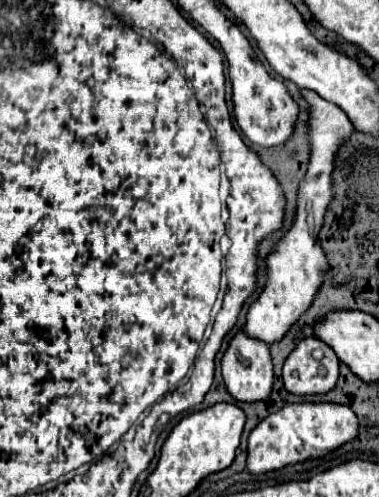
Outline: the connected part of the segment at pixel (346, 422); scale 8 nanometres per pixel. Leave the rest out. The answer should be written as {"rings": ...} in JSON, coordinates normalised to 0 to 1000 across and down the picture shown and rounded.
{"rings":[[[773,809],[694,841],[657,873],[652,942],[668,954],[710,950],[810,922],[852,922],[942,877],[947,845],[921,817],[879,809]]]}

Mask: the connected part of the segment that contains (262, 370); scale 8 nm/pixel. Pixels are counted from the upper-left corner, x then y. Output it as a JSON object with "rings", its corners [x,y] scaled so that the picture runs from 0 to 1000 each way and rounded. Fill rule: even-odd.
{"rings":[[[631,664],[609,680],[604,700],[583,720],[583,748],[604,793],[625,809],[678,809],[710,801],[720,773],[720,732],[710,716],[710,696],[699,688],[683,688],[678,680],[662,680],[657,672],[646,672],[646,664]]]}

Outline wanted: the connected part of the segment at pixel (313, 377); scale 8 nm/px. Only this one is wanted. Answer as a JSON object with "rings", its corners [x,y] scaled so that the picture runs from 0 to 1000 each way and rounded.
{"rings":[[[831,676],[799,680],[747,732],[747,769],[768,793],[858,793],[889,773],[889,761],[889,712]]]}

